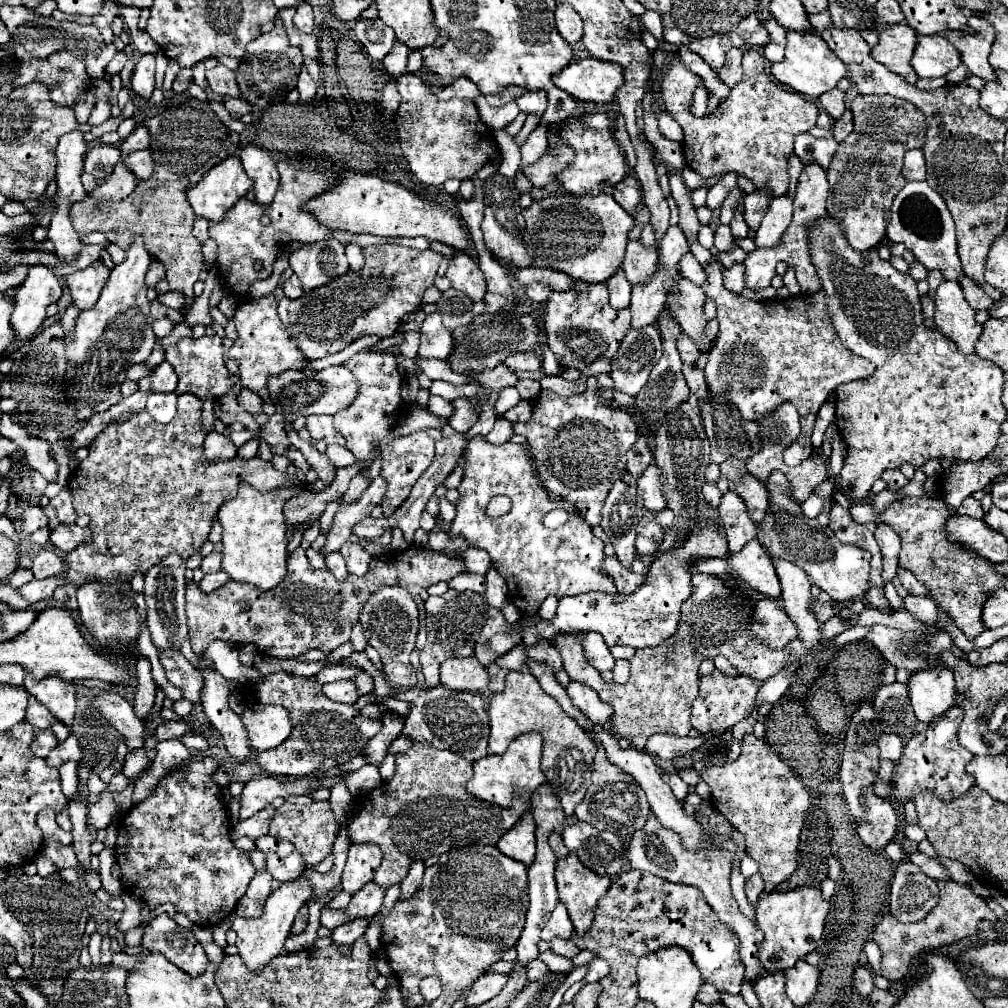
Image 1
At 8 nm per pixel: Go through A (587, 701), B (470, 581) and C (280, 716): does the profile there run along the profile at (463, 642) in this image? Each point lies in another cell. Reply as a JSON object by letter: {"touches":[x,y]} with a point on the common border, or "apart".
{"A":"apart","B":{"touches":[466,591]},"C":"apart"}

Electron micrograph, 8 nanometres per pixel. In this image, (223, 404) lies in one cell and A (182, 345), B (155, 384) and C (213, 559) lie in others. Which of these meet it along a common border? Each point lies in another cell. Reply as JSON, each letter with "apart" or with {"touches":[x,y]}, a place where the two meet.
{"A":{"touches":[221,394]},"B":"apart","C":"apart"}

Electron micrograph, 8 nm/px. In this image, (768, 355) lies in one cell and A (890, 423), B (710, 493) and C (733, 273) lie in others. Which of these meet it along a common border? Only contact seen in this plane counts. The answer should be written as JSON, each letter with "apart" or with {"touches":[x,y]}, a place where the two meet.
{"A":{"touches":[846,347]},"B":"apart","C":{"touches":[725,287]}}

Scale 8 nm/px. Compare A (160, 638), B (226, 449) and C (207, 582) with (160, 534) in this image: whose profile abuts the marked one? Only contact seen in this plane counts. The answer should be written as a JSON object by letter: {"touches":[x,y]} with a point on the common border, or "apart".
{"A":{"touches":[163,558]},"B":{"touches":[213,460]},"C":"apart"}

